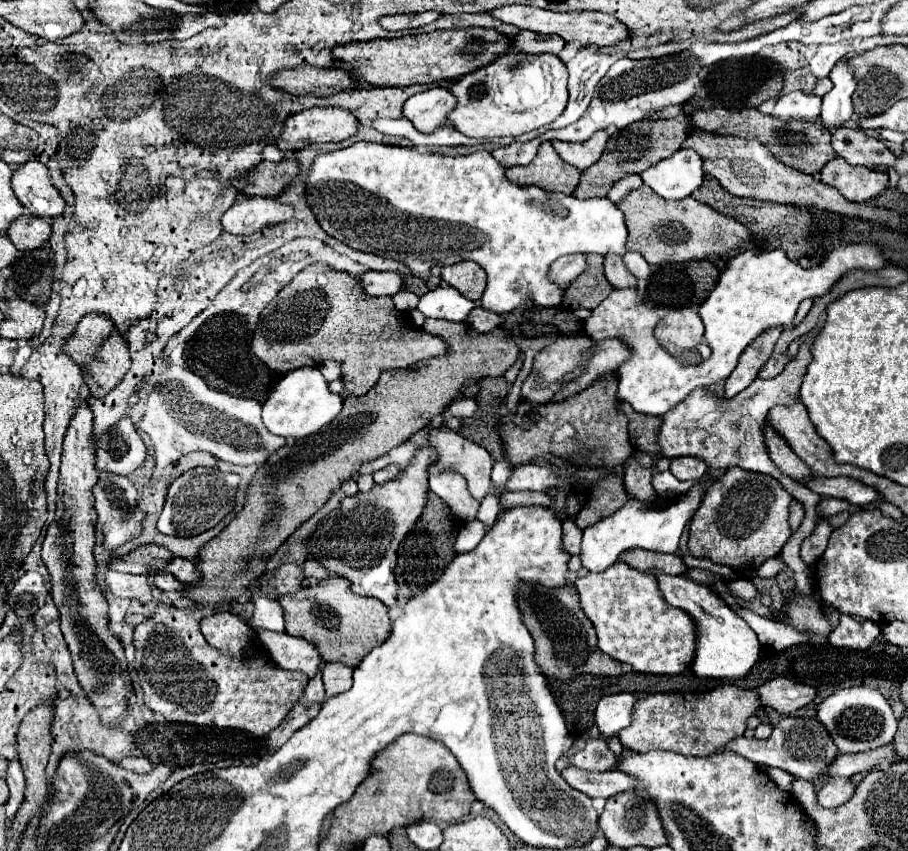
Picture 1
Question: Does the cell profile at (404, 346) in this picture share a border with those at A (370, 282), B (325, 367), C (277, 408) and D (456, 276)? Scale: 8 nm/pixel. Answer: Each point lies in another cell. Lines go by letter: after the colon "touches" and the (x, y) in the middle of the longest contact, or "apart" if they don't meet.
A: touches (369, 293)
B: touches (334, 361)
C: touches (298, 367)
D: apart

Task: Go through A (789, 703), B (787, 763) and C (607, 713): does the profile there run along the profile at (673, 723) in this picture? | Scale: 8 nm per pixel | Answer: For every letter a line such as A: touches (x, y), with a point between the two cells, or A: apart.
A: touches (758, 697)
B: touches (733, 739)
C: touches (631, 717)

